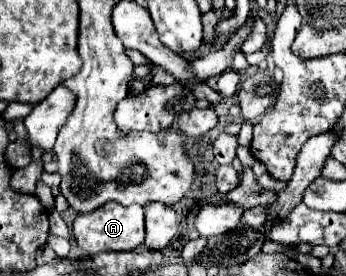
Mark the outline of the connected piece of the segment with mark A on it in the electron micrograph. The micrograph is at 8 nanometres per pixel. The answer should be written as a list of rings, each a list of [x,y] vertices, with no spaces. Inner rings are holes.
[[[107,202],[103,208],[95,212],[81,214],[73,222],[73,236],[77,246],[85,254],[99,254],[99,252],[125,252],[137,248],[145,238],[145,224],[143,224],[143,208],[139,204],[121,206],[115,202]]]

